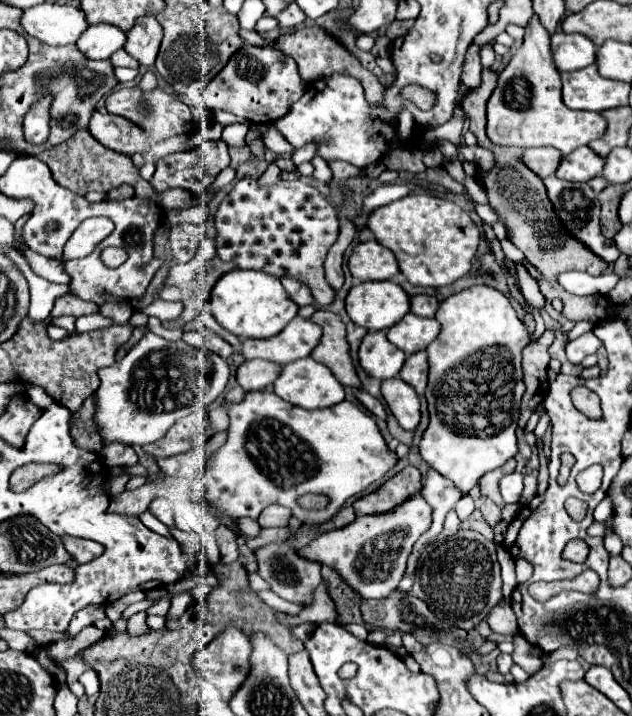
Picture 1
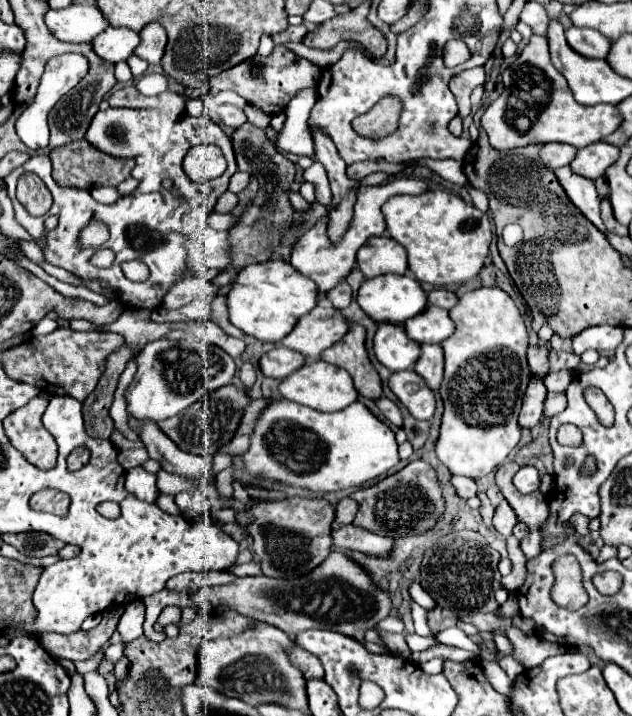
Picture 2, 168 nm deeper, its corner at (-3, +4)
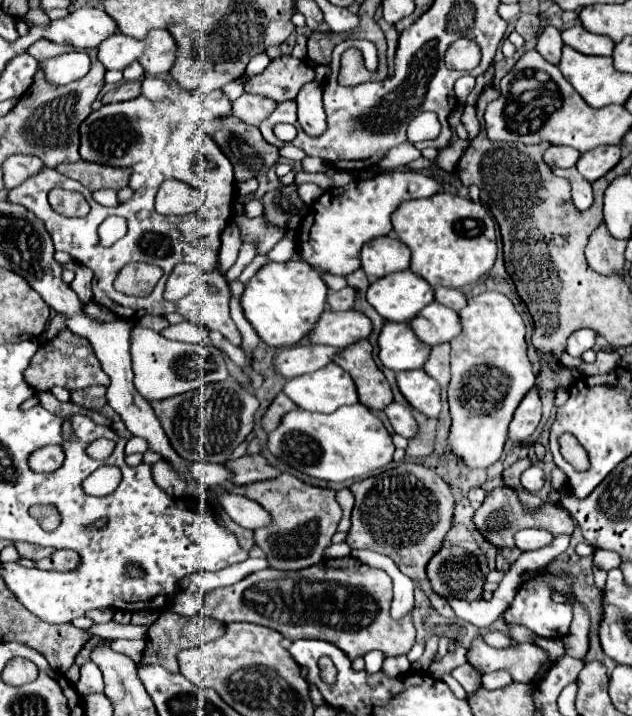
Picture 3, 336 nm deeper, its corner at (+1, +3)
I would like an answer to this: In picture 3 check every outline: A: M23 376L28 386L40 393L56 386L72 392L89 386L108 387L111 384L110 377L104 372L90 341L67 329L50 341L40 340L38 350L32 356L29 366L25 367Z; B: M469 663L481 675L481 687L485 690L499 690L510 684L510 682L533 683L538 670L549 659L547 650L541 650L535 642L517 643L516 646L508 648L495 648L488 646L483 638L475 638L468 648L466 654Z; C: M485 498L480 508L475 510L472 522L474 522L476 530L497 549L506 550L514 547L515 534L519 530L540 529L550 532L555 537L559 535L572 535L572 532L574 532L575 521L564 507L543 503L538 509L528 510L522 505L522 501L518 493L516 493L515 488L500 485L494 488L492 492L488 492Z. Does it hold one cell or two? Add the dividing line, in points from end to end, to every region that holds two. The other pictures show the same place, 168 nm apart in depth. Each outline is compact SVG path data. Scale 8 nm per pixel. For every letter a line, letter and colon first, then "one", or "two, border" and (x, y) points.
A: one
B: two, border (481, 675), (503, 669), (513, 680)
C: one

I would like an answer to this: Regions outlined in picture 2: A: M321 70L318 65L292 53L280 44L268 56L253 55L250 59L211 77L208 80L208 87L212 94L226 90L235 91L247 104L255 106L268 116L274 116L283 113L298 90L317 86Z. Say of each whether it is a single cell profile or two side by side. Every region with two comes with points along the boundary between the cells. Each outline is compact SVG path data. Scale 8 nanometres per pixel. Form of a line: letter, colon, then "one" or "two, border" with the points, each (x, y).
A: one

